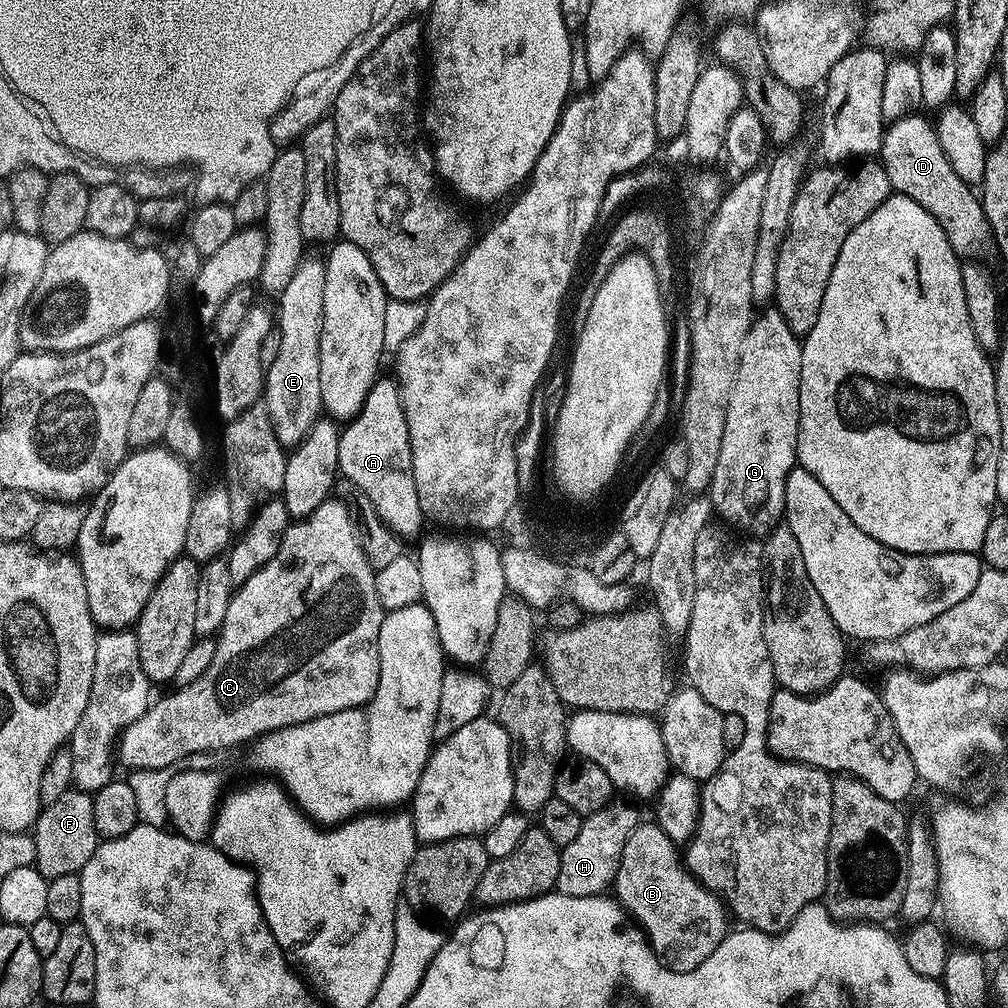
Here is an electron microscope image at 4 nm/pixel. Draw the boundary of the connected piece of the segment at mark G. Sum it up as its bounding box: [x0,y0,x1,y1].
[710,306,802,537]

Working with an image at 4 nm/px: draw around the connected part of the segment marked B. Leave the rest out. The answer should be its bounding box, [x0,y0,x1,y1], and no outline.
[614,822,730,973]

